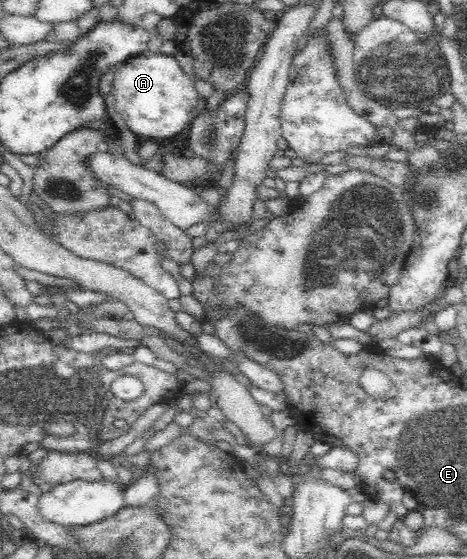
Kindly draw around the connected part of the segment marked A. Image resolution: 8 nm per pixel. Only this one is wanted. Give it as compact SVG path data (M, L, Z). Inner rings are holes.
M146 49L123 64L117 65L113 71L112 81L110 93L114 95L115 111L122 115L122 119L135 135L142 135L146 139L170 139L188 127L194 107L198 103L198 92L192 79L180 68L173 55L153 53Z

